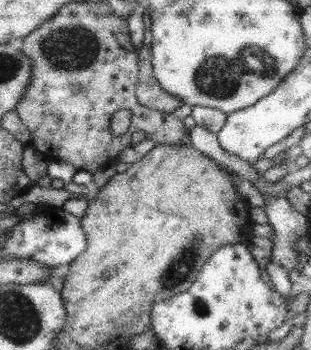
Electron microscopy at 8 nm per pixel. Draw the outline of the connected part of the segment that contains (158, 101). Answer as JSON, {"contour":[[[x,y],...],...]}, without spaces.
{"contour":[[[143,46],[138,50],[139,76],[136,85],[136,98],[140,105],[172,114],[175,109],[183,105],[180,98],[164,91],[159,81],[154,77],[151,64],[150,48]]]}

